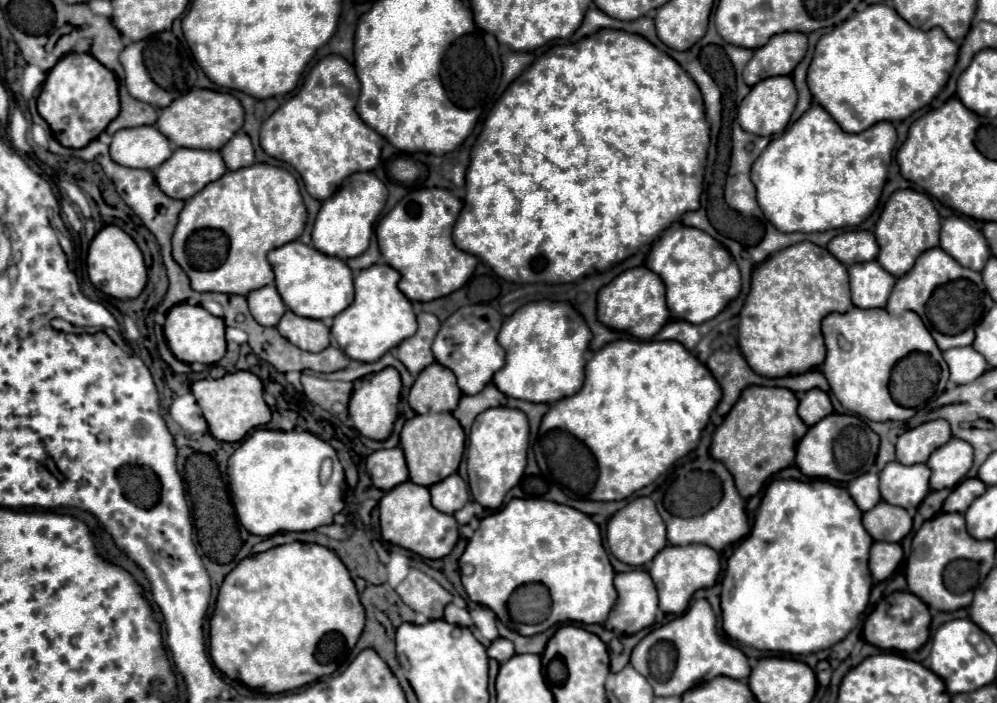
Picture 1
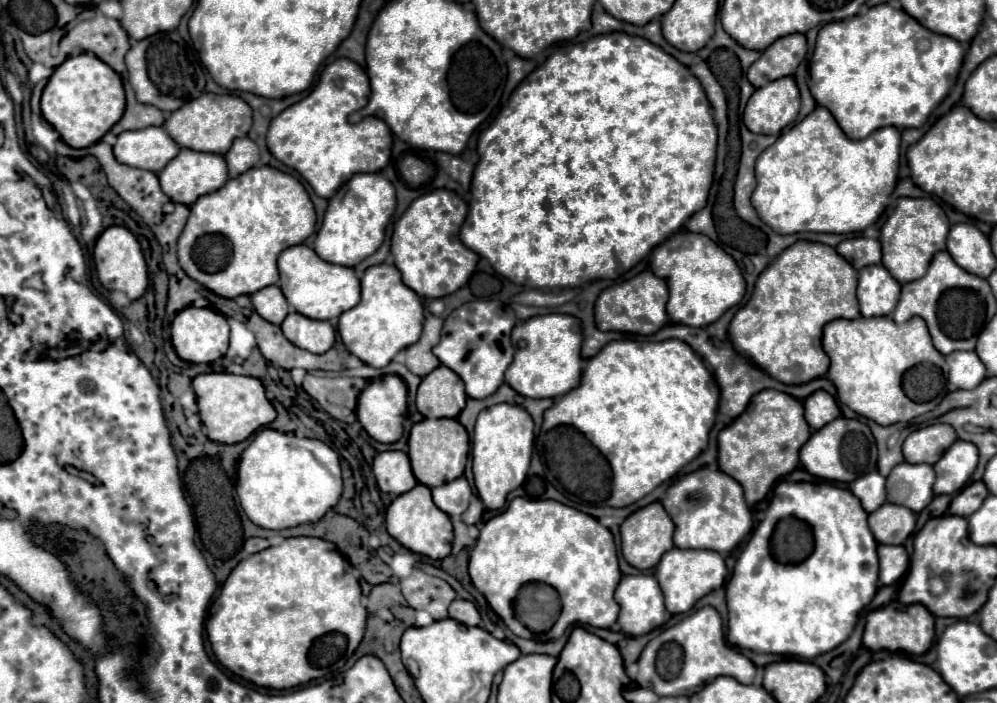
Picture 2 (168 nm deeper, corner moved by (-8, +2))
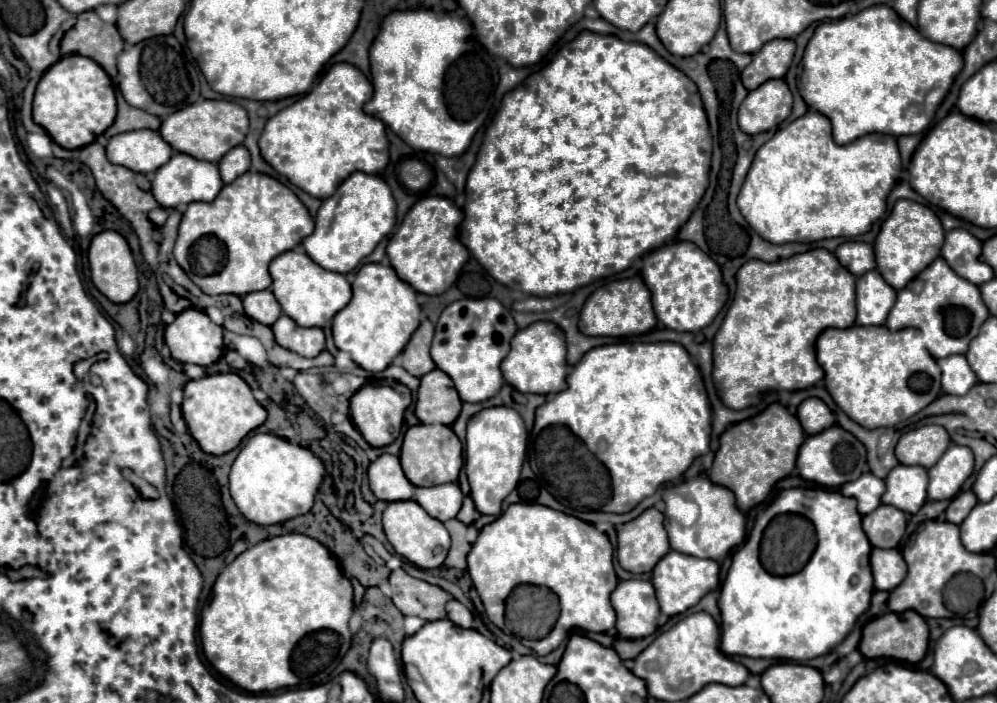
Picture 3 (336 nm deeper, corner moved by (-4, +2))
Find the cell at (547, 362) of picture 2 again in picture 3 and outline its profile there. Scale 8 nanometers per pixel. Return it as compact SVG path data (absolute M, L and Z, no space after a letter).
M538 321L518 331L512 339L512 349L502 361L500 369L506 383L510 383L520 393L560 393L566 381L566 357L564 357L564 331L556 323Z

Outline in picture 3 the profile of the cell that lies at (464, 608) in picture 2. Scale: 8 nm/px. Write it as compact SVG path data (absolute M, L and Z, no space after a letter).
M450 599L448 605L446 605L446 613L448 613L448 619L460 627L472 627L472 613L456 599Z

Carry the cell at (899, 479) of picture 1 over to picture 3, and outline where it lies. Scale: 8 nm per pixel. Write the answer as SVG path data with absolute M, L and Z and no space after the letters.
M896 465L884 481L886 493L882 497L882 503L894 505L896 509L910 515L918 513L918 509L926 503L928 473L924 467Z

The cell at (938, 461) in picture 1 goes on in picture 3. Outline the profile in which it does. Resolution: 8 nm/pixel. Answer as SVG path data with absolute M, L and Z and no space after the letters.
M950 445L940 461L928 469L928 499L942 501L958 495L962 483L972 475L974 455L968 447Z

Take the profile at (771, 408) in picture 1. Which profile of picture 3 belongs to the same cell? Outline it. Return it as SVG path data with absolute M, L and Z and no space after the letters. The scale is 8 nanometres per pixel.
M772 403L756 417L740 421L720 435L720 449L714 457L708 477L712 483L728 487L736 497L736 507L746 513L768 497L776 481L790 475L796 465L796 455L802 441L804 431L800 429L796 417L790 415L780 403Z

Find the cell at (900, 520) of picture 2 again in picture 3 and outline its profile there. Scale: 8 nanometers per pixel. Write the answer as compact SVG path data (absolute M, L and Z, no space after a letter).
M880 505L862 517L862 529L872 547L894 549L906 531L906 515L892 505Z

